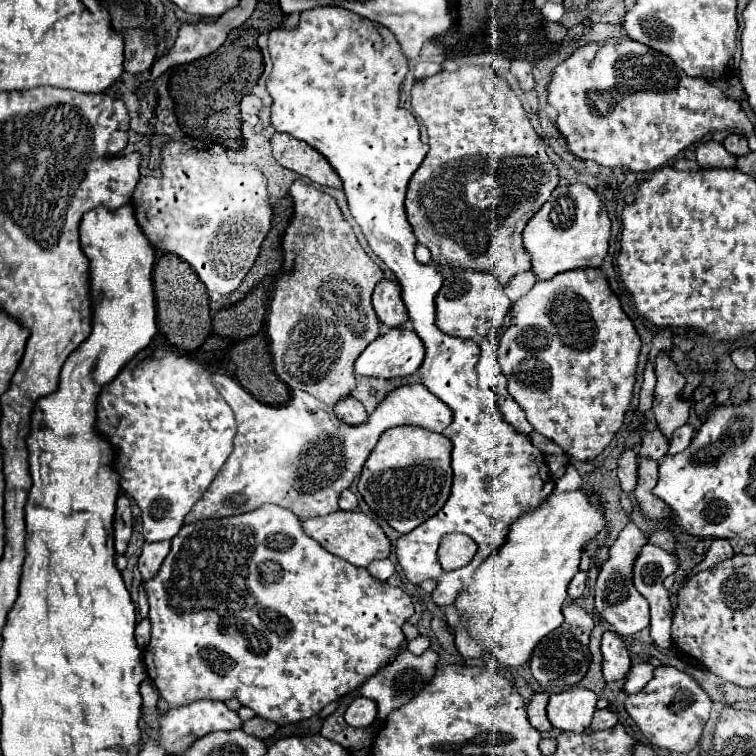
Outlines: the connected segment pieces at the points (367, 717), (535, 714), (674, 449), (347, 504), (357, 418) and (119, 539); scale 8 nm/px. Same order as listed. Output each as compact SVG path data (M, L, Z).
M357 698L349 704L349 708L345 710L345 722L353 728L367 728L375 722L377 718L377 706L373 700L369 698Z
M535 694L527 706L527 714L529 714L529 722L539 730L539 732L549 732L553 726L547 718L547 700L549 700L549 694Z
M683 424L683 426L681 426L679 430L675 430L673 436L671 436L669 454L677 454L677 452L681 452L683 448L687 448L689 442L691 442L691 438L693 438L693 428L691 428L691 424Z
M343 490L339 496L341 510L357 510L357 496L351 490Z
M353 396L343 398L341 402L337 402L333 406L333 410L335 410L337 418L341 422L349 424L349 426L359 426L359 424L365 424L367 422L367 412L365 412L363 404L357 398L353 398Z
M125 494L117 498L117 510L115 510L115 520L113 520L113 530L115 530L115 552L123 554L127 548L127 542L132 536L132 510L129 500Z

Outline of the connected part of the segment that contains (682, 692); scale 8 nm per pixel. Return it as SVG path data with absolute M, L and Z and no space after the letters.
M659 666L653 680L649 686L645 686L645 690L641 690L641 694L627 696L625 712L633 718L643 736L653 746L687 754L701 738L701 732L711 714L711 704L713 702L707 692L689 674L679 672L673 666Z

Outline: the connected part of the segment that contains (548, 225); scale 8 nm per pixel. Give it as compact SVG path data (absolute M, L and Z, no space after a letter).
M585 184L557 186L551 198L529 220L523 230L523 244L533 260L533 272L539 280L575 268L599 268L609 250L611 220L601 198Z

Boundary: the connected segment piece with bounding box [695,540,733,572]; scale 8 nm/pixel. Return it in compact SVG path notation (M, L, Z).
M713 540L711 548L709 548L709 552L705 556L705 560L695 568L695 572L711 568L711 566L723 562L723 560L729 560L729 558L733 558L733 548L731 548L729 540Z

